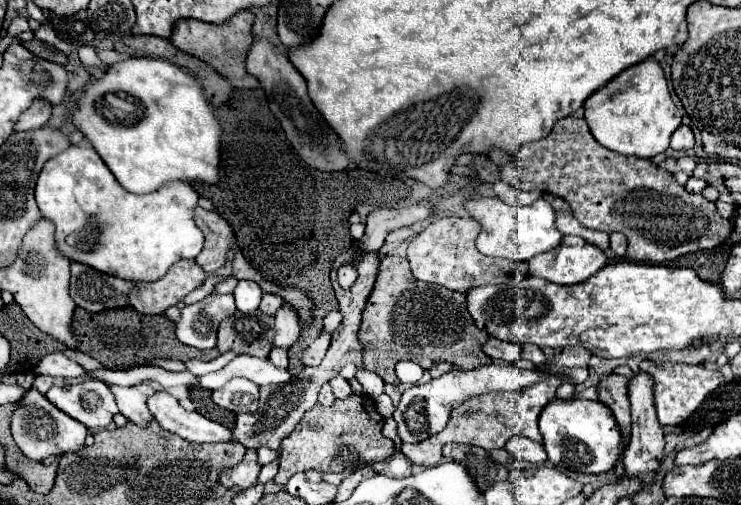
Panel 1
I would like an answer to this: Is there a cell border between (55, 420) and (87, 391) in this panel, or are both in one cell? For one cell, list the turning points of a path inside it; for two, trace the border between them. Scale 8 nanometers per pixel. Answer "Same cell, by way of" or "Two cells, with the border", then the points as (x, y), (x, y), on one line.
Two cells, with the border (45, 394), (45, 397), (53, 405), (56, 405), (57, 409), (66, 413), (75, 421), (82, 423), (89, 432)

